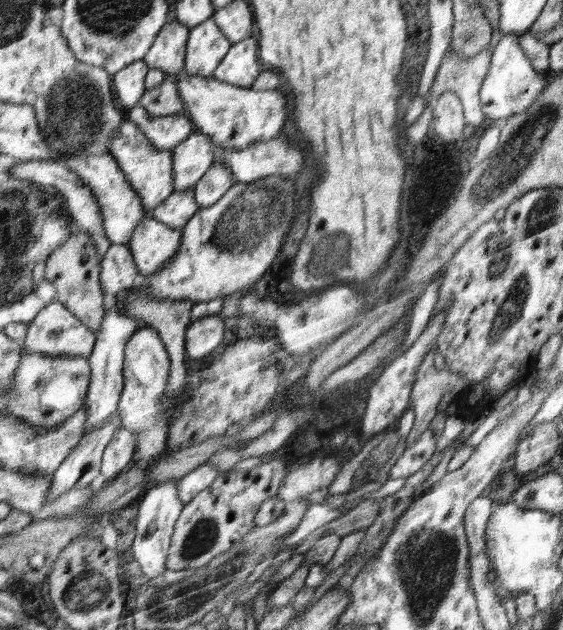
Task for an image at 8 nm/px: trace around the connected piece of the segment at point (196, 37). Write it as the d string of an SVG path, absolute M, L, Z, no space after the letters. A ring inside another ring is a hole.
M207 18L202 24L191 28L184 72L195 77L212 77L232 44L217 27L216 20Z

